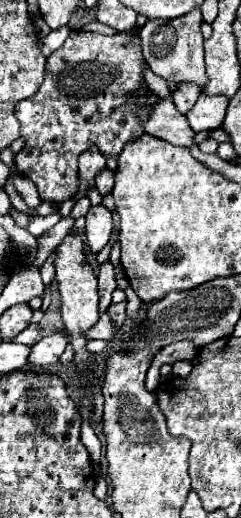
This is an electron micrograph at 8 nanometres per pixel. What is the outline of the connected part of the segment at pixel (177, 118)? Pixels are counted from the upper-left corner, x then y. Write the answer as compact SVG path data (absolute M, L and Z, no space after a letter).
M160 99L154 111L150 113L146 131L158 139L164 139L174 145L184 145L184 147L194 145L194 135L196 135L190 129L186 115L176 111L172 101L164 101L164 99Z

